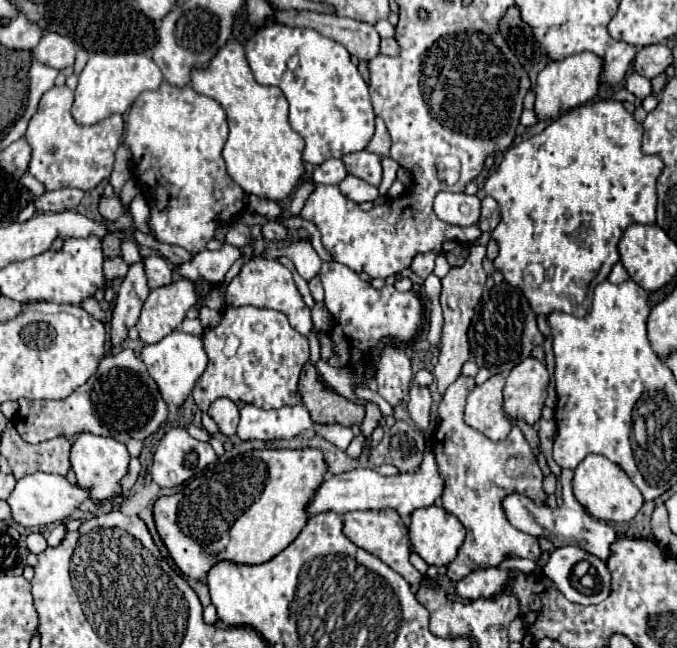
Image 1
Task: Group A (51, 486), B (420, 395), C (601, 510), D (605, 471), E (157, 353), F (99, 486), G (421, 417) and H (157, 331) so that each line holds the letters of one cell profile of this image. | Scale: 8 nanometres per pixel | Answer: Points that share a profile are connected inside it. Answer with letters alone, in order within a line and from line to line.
A
B G
C D
E
F
H

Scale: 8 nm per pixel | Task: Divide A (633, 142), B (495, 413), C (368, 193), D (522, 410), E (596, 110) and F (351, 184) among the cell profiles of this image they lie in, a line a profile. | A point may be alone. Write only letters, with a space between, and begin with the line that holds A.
A E
B
C F
D

